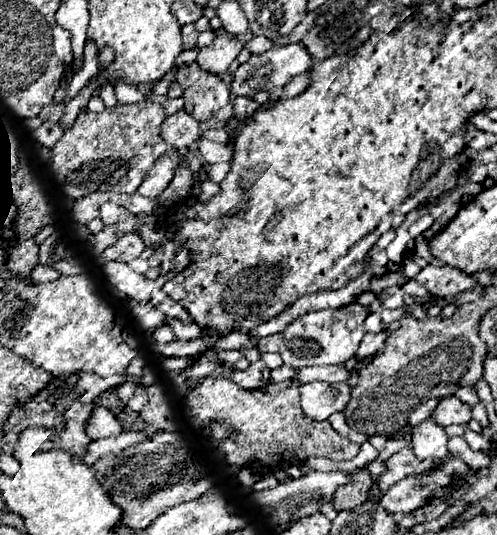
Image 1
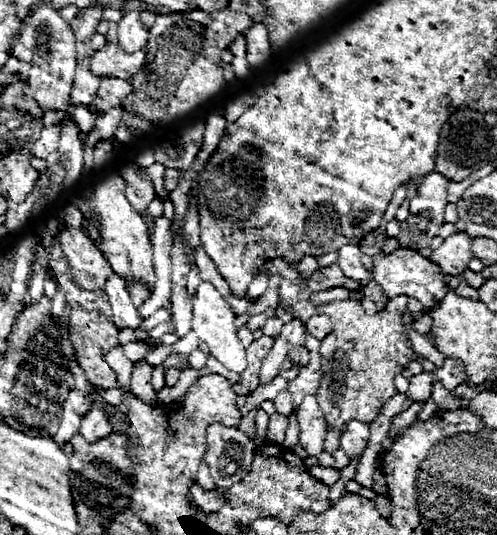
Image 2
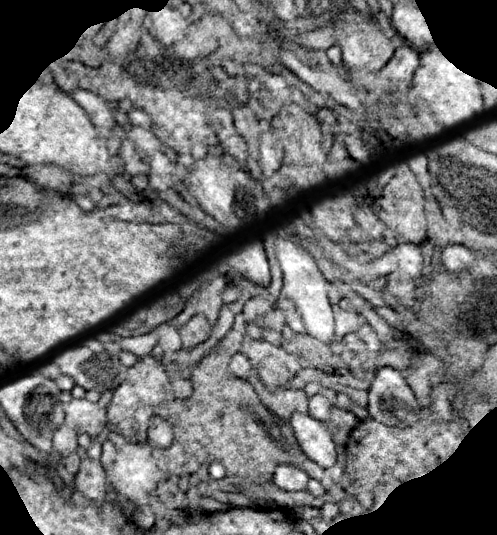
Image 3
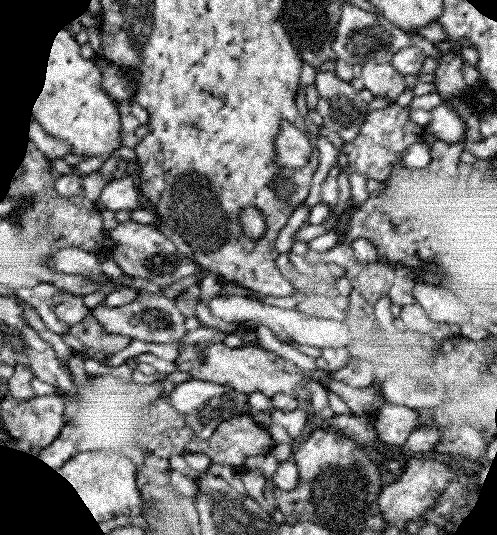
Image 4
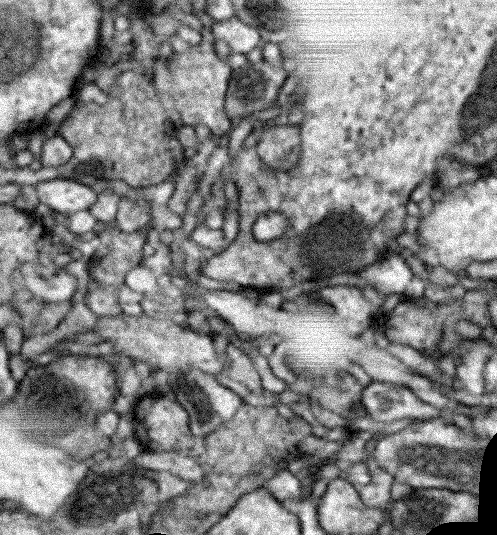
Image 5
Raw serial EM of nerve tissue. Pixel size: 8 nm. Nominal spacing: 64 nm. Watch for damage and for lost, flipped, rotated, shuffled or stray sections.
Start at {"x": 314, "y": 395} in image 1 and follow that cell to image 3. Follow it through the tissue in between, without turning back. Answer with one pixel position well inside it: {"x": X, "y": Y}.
{"x": 272, "y": 156}

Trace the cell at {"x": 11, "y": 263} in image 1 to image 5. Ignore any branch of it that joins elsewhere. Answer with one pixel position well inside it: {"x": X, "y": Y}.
{"x": 12, "y": 336}

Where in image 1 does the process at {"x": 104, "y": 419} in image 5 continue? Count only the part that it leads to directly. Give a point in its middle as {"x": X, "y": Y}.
{"x": 100, "y": 425}

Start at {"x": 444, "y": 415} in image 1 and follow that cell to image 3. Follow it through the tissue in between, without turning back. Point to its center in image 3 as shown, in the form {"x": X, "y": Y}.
{"x": 172, "y": 26}

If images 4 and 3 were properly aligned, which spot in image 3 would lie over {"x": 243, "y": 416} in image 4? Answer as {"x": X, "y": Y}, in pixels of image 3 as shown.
{"x": 382, "y": 214}

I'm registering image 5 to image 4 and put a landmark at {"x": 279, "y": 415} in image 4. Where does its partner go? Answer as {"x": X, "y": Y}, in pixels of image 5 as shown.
{"x": 143, "y": 376}

